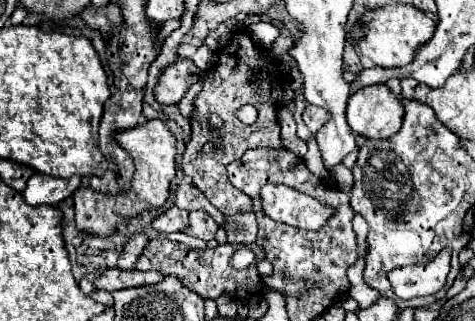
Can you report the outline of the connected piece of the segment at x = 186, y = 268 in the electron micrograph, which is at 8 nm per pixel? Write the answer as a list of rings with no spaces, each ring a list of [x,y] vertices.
[[[159,233],[155,239],[151,239],[147,243],[147,247],[141,253],[135,267],[139,271],[157,269],[163,275],[175,275],[185,287],[189,287],[191,291],[195,291],[203,299],[217,299],[221,295],[229,295],[233,299],[251,299],[255,295],[255,291],[259,289],[259,285],[255,283],[251,273],[243,275],[243,271],[235,271],[229,265],[229,257],[241,247],[245,247],[245,245],[225,243],[225,245],[217,245],[215,249],[191,249],[191,247],[181,245],[177,241],[169,241],[167,235]]]

